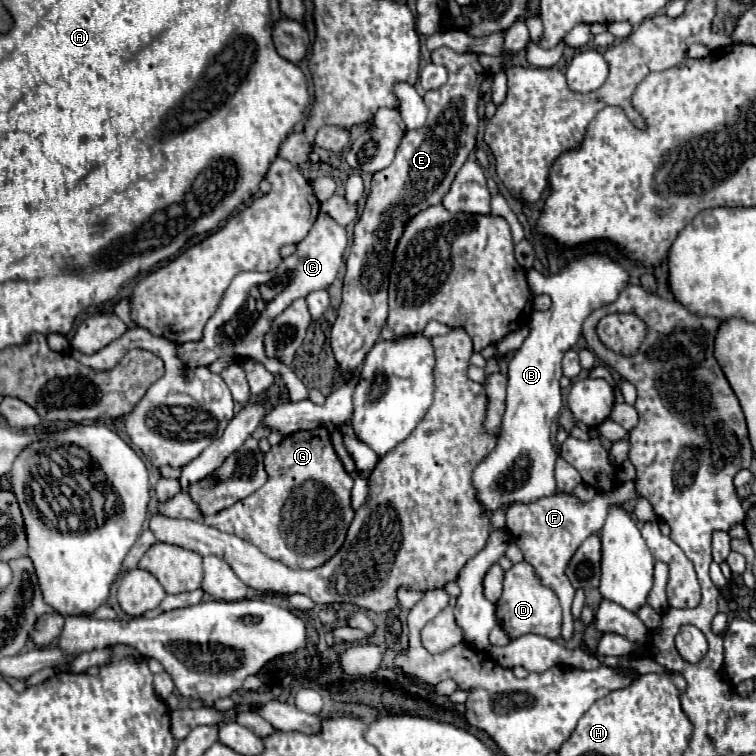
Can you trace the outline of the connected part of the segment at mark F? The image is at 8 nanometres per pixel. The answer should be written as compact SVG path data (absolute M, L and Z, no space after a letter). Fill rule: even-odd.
M634 481L622 483L612 491L612 495L596 495L590 503L580 503L572 495L554 495L544 497L534 503L516 503L506 511L506 529L510 531L514 543L522 549L524 559L536 569L542 585L550 587L562 605L564 611L564 623L562 623L562 639L570 641L574 637L574 617L572 617L572 599L574 599L574 587L566 577L566 565L580 547L580 543L590 537L592 533L598 533L604 525L604 519L608 515L608 507L612 503L624 503L630 505L636 499L636 487Z

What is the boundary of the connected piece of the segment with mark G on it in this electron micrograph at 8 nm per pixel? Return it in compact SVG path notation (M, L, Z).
M322 425L284 437L282 443L264 455L264 465L268 473L264 487L248 495L248 499L240 499L240 503L208 515L204 523L250 541L262 553L282 561L290 569L316 569L324 565L342 547L354 519L350 501L354 481L340 463L328 429Z

